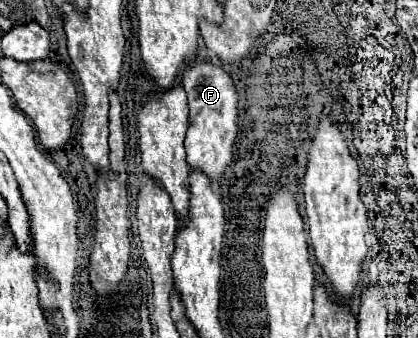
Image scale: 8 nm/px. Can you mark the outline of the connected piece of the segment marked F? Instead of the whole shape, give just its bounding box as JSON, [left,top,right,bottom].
[183,59,237,185]

